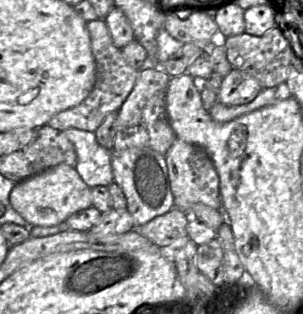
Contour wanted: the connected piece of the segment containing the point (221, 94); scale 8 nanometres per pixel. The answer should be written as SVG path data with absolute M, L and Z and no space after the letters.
M232 69L217 91L217 101L227 106L238 106L253 101L263 87L259 81L245 71Z

